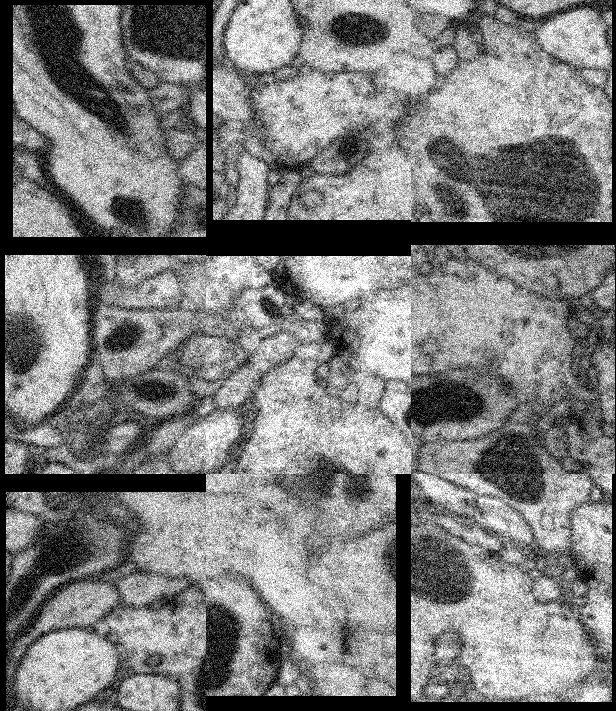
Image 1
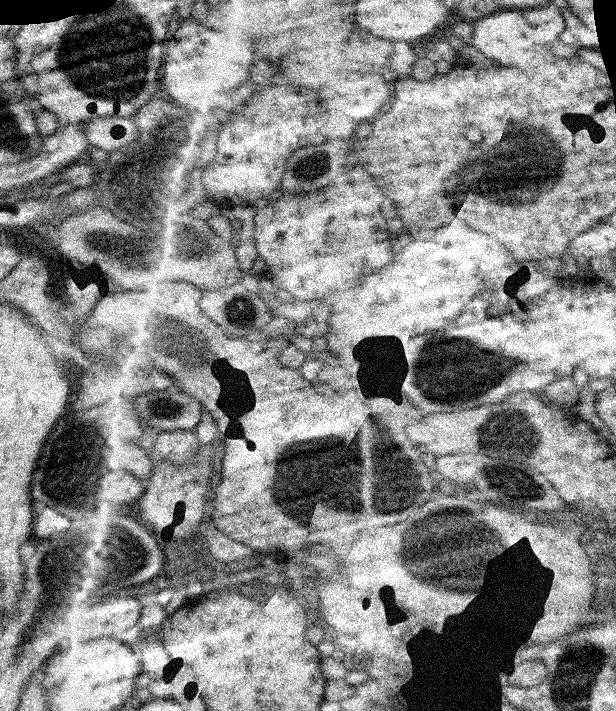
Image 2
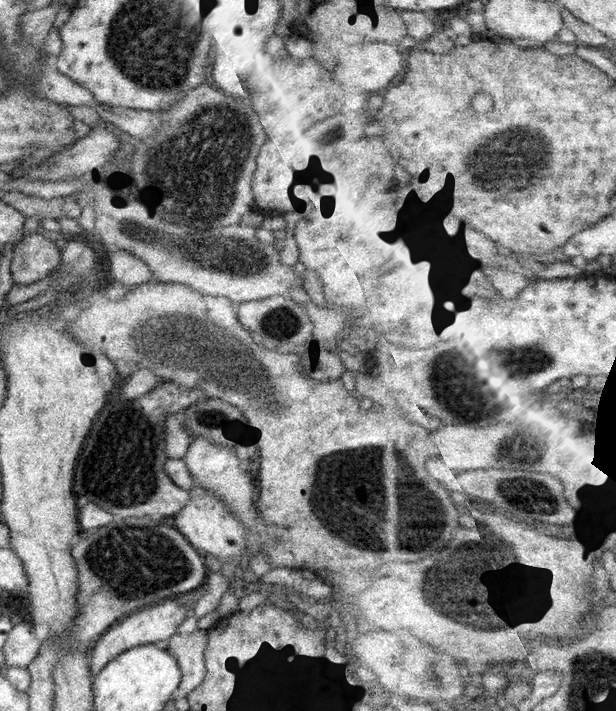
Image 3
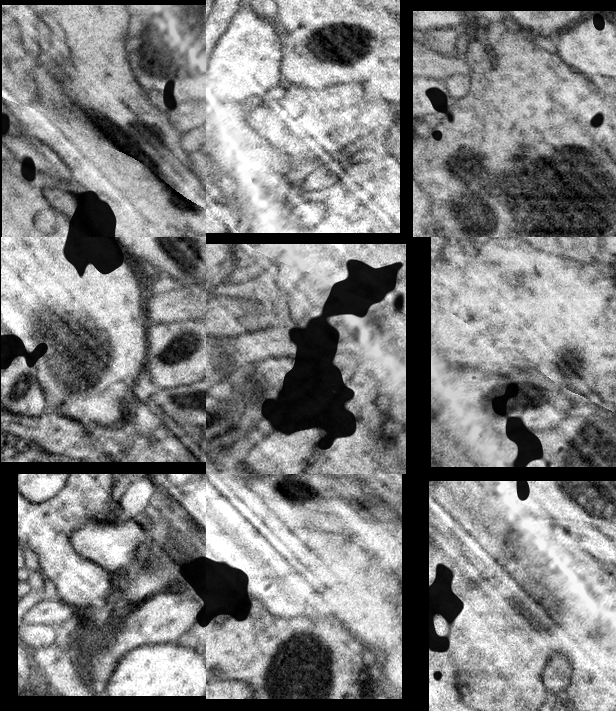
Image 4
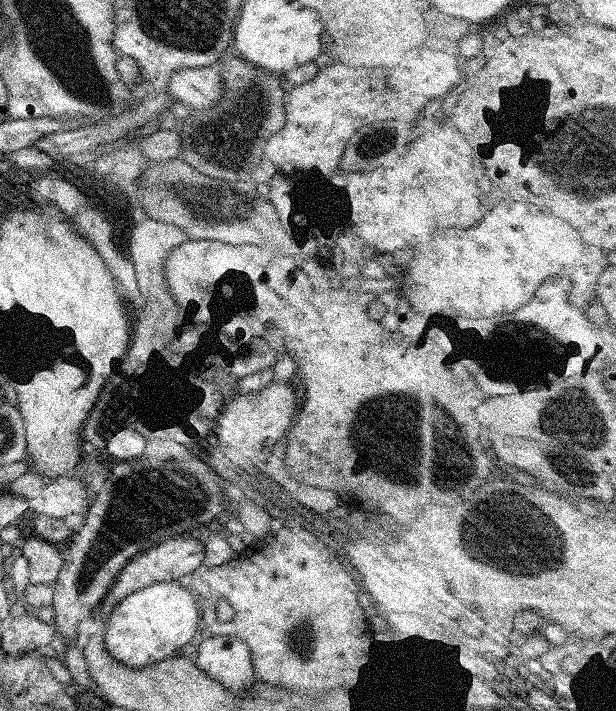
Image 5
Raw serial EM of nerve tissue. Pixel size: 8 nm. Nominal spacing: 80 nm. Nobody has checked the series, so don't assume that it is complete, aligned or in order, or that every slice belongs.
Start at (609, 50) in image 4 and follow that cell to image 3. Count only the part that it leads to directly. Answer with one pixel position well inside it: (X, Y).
(513, 14)

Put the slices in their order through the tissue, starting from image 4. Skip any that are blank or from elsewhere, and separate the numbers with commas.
4, 1, 5, 2, 3

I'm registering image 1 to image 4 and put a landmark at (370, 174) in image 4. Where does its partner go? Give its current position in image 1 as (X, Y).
(374, 165)

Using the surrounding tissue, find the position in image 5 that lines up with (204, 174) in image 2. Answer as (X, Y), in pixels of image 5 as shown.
(272, 144)

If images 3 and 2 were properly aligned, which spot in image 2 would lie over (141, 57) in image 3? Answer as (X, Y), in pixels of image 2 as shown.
(97, 63)

